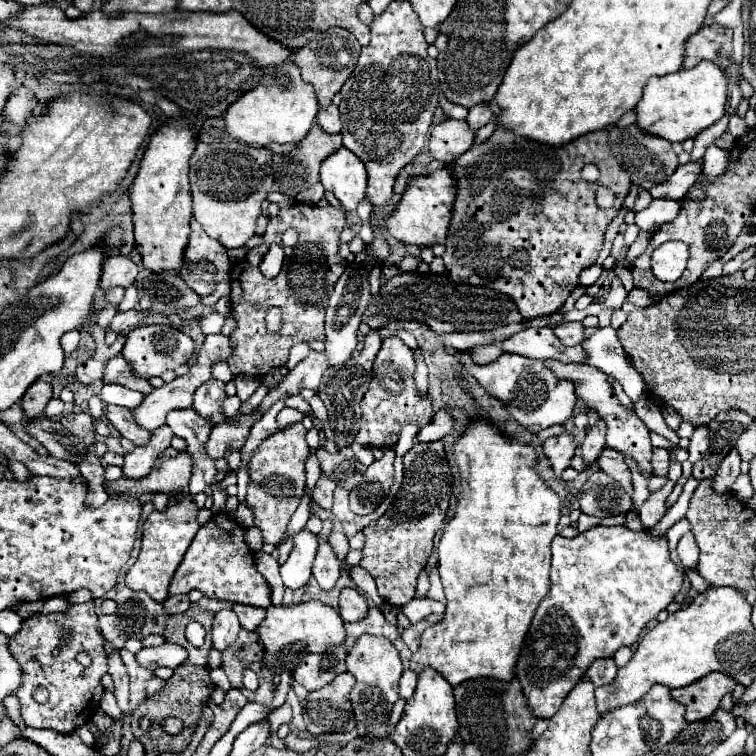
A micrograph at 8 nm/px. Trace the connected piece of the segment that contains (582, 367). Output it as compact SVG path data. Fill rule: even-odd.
M544 360L544 364L556 374L556 378L560 380L570 380L574 382L576 388L576 398L582 400L586 404L588 410L594 410L608 426L606 432L606 446L622 452L622 454L630 454L636 462L638 468L644 474L652 474L652 466L650 466L650 458L652 458L652 444L650 444L650 430L644 426L644 422L634 414L634 410L624 408L614 390L612 384L608 384L608 376L604 372L600 372L598 368L592 368L588 364L574 364L574 362L556 362L556 360Z

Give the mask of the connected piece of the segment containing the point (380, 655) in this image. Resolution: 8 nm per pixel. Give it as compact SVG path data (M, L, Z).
M364 634L356 640L352 652L346 658L348 672L356 678L356 686L350 692L352 710L356 718L358 736L366 742L376 742L380 738L390 736L390 712L394 702L400 698L400 676L402 676L402 660L398 650L392 646L388 638Z

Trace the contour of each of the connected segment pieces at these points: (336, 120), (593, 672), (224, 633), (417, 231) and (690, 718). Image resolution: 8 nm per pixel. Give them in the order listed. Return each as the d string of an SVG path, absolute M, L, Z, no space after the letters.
M330 104L328 108L320 108L318 116L316 116L316 122L322 126L324 132L328 134L340 134L342 130L342 122L340 122L340 114L338 114L338 108L334 104Z
M598 658L596 662L592 662L592 666L584 672L582 680L590 680L594 686L602 686L602 684L610 684L616 676L616 664L612 658Z
M220 610L212 622L212 642L216 650L226 650L228 646L236 644L242 626L232 610Z
M440 168L434 174L410 178L408 188L406 188L398 208L386 220L388 232L404 244L416 244L416 246L444 244L448 226L450 226L450 218L452 218L454 200L456 200L456 178L452 176L450 168Z
M721 672L708 674L708 678L700 678L700 682L692 682L692 686L684 686L680 690L672 690L672 698L686 706L686 722L696 722L712 716L722 700L722 696L734 690L736 682Z

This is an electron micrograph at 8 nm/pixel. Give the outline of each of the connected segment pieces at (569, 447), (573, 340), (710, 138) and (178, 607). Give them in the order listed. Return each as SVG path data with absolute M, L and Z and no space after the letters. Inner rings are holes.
M562 434L562 436L556 436L556 438L548 438L544 444L542 444L542 450L554 470L556 476L560 476L564 472L564 468L570 466L570 458L574 456L574 448L576 448L576 442L570 434Z
M562 322L554 328L554 334L564 346L578 346L584 340L582 322Z
M727 110L718 122L714 123L711 127L705 129L694 138L694 146L691 152L692 161L695 162L696 160L701 159L704 156L708 146L713 144L714 141L727 130L730 115L730 110Z
M170 596L166 602L164 602L164 608L168 614L182 614L186 612L190 606L190 600L188 596Z

